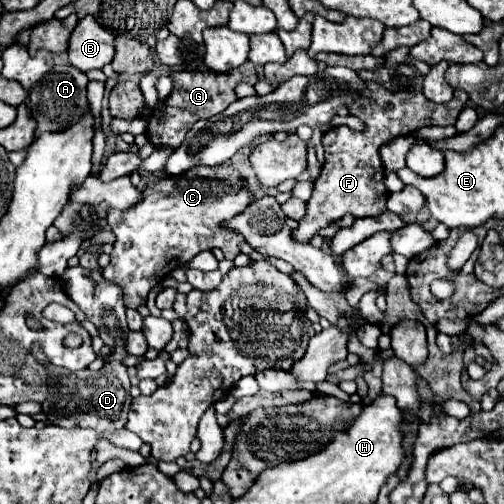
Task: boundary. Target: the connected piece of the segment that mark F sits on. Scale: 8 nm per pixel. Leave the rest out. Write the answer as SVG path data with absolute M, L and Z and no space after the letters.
M368 83L366 111L362 111L362 107L350 107L350 113L366 123L366 131L358 133L358 131L350 131L346 125L340 125L334 127L330 135L322 137L326 161L320 177L314 181L314 193L308 201L308 211L304 219L298 223L298 227L292 231L294 241L310 243L320 229L340 221L346 213L354 217L374 217L386 211L388 191L382 183L384 167L378 155L380 145L384 145L386 141L398 135L414 133L424 125L454 125L458 113L466 107L466 103L468 103L468 95L464 91L456 91L450 103L438 105L438 103L430 103L420 91L392 93L384 87L378 87L378 83Z

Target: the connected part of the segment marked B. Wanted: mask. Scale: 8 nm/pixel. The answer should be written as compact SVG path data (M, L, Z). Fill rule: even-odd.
M86 15L78 21L68 47L68 57L74 67L80 71L102 69L114 57L114 35L98 25L92 15Z

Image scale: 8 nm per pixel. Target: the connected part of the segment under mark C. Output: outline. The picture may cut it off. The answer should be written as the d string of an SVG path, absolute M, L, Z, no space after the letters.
M218 165L218 167L196 167L190 171L184 171L182 175L162 175L152 177L148 185L142 191L142 201L132 205L126 211L108 209L106 211L106 223L116 235L112 261L106 269L102 269L102 277L110 283L116 283L124 293L124 303L130 309L138 309L146 303L146 297L150 289L154 289L166 275L176 271L178 267L184 267L192 257L196 257L200 251L212 251L222 249L226 259L234 259L240 253L240 245L244 245L244 237L238 231L232 231L226 227L230 219L240 215L248 209L248 205L254 201L254 195L248 191L246 179L238 173L234 165Z

